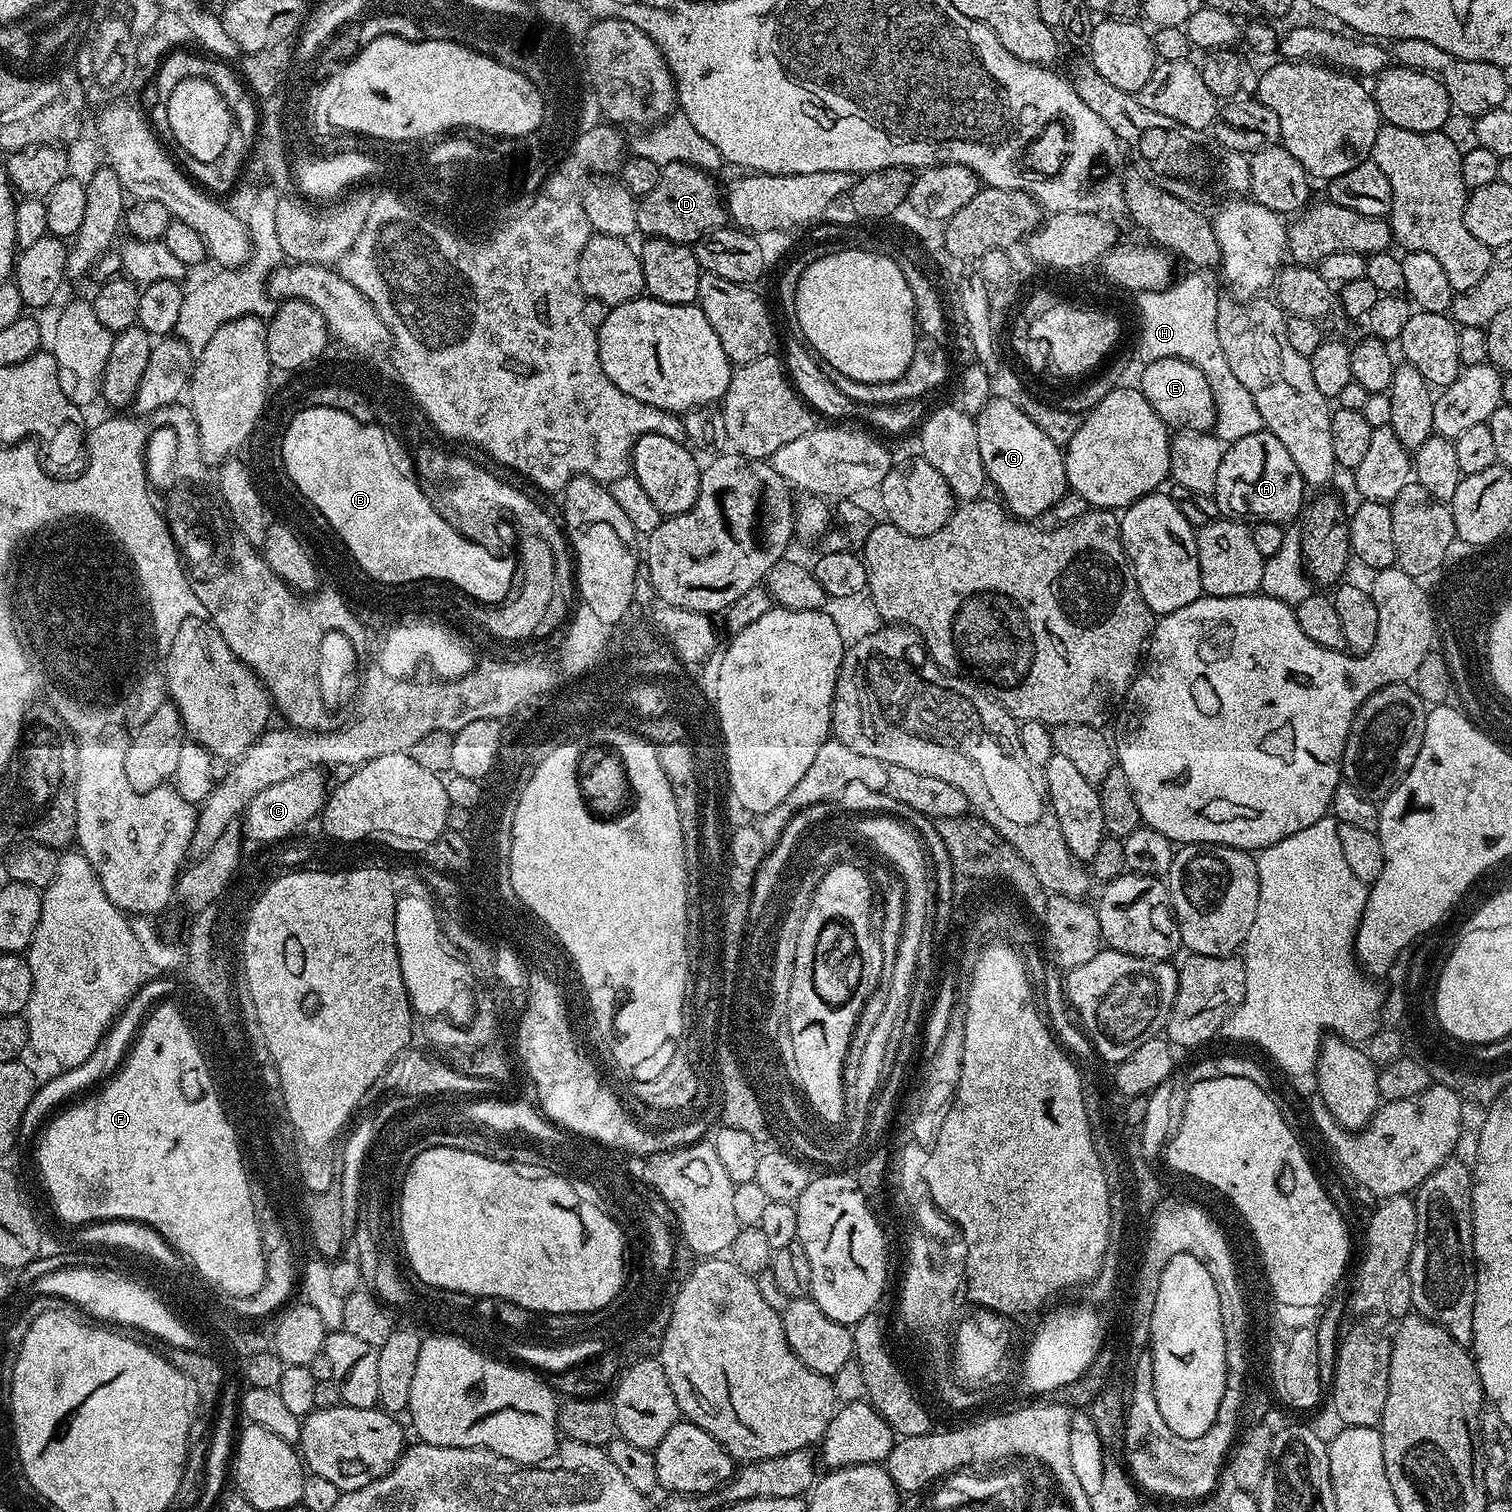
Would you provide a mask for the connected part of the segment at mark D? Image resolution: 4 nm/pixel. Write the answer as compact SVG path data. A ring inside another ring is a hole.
M668 164L661 167L658 186L654 186L654 190L647 192L639 201L636 209L637 229L641 233L644 231L643 235L648 238L661 236L663 240L692 246L703 236L725 227L730 217L725 201L722 199L722 188L719 188L711 178L713 177L707 171L698 169L692 164Z

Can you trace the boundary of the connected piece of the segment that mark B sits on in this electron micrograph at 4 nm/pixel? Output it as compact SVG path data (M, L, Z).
M308 408L303 409L292 417L292 433L286 437L284 457L286 464L292 467L293 486L297 493L307 498L313 506L325 516L326 522L330 524L336 535L339 536L340 542L347 548L347 555L352 557L355 564L364 564L367 572L376 572L382 578L384 584L409 584L412 581L455 581L455 586L461 588L462 592L471 597L472 600L479 602L484 606L499 605L507 600L510 595L511 586L517 573L517 561L509 557L496 558L488 554L482 546L466 542L464 536L458 534L455 527L447 519L442 518L428 504L424 504L424 492L411 480L410 477L404 476L402 469L396 465L396 456L394 452L386 450L386 438L377 425L363 424L350 414L342 410L330 408Z

